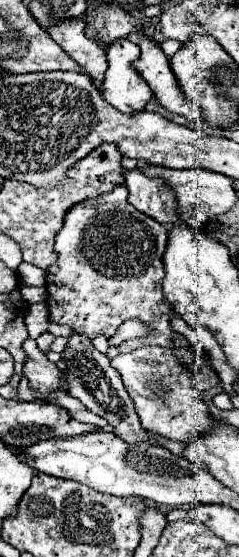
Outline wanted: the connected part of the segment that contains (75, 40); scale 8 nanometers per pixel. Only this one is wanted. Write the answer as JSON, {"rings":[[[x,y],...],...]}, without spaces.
{"rings":[[[66,20],[62,24],[46,28],[46,32],[82,68],[82,72],[90,76],[94,84],[100,86],[104,80],[104,72],[108,68],[106,52],[96,40],[90,40],[84,34],[84,28],[86,28],[84,20]]]}

